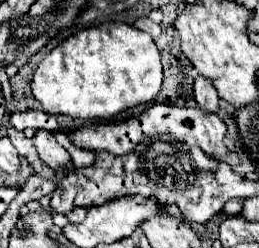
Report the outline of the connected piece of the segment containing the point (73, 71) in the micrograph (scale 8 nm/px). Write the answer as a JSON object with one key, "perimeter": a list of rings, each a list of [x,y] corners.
{"perimeter":[[[108,21],[98,27],[84,27],[56,49],[52,49],[38,65],[32,77],[32,95],[42,105],[42,111],[48,115],[68,115],[72,119],[110,119],[120,115],[126,109],[150,103],[156,99],[162,87],[162,61],[160,51],[152,37],[136,27],[126,23]]]}

